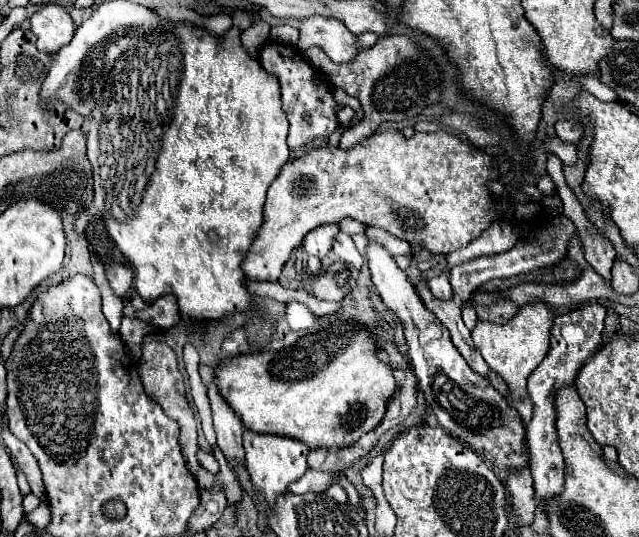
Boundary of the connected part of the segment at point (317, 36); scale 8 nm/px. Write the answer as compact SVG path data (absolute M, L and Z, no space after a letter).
M308 17L306 21L300 21L298 49L306 51L312 45L320 47L334 63L352 63L360 53L356 37L342 21L328 17Z

